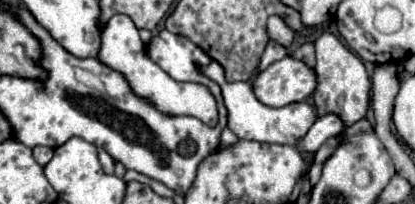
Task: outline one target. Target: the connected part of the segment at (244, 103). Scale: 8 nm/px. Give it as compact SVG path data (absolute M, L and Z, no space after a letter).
M213 61L207 67L207 77L217 81L223 89L223 99L229 111L229 129L239 137L239 139L253 139L253 141L263 141L263 143L281 143L281 145L297 145L299 139L307 135L311 125L315 123L315 111L307 103L291 103L281 109L267 107L257 101L255 93L251 91L253 85L251 81L237 81L237 83L227 83L225 81L225 69Z

